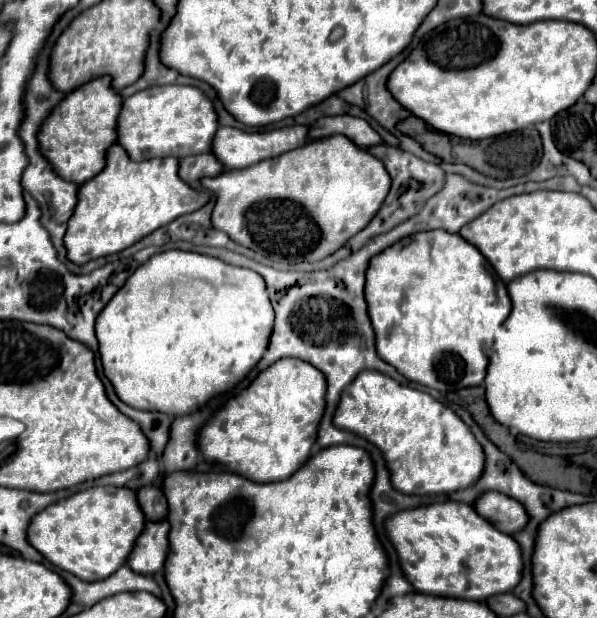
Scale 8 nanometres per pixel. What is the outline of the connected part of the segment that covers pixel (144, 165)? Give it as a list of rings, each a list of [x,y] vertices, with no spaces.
[[[120,144],[110,146],[106,168],[94,180],[80,186],[78,206],[66,232],[68,258],[74,264],[108,256],[130,248],[150,232],[170,224],[178,216],[196,212],[210,200],[210,192],[198,192],[184,180],[178,180],[178,158],[152,158],[134,162]]]

